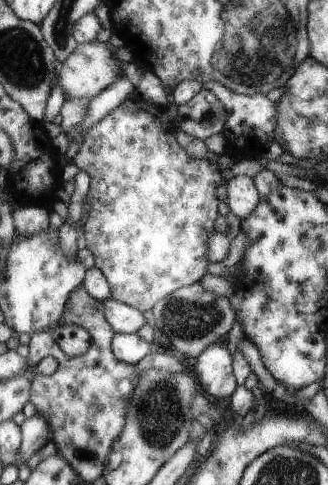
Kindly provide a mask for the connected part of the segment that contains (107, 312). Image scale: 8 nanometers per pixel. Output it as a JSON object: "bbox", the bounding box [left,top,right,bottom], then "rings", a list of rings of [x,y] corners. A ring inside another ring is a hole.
{"bbox":[102,297,145,334],"rings":[[[109,297],[102,301],[104,305],[104,318],[108,320],[114,333],[135,334],[145,325],[145,319],[138,309],[125,305]]]}

